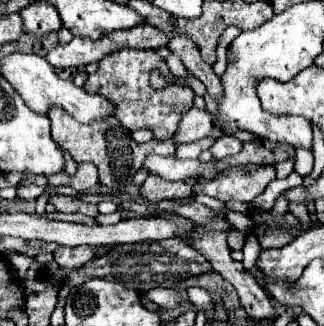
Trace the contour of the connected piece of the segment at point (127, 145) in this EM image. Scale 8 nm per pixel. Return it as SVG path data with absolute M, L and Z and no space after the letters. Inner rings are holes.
M52 107L48 111L48 119L52 121L52 139L58 143L60 149L66 149L76 163L90 161L100 171L100 183L108 187L112 193L126 193L132 187L134 173L142 167L142 161L148 153L174 153L176 145L174 139L158 143L148 141L144 145L136 145L130 137L130 131L120 125L116 117L104 117L100 121L92 123L78 123L74 117L70 117L62 107ZM116 165L116 169L114 169Z

